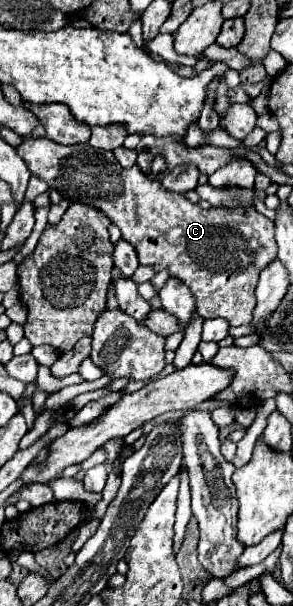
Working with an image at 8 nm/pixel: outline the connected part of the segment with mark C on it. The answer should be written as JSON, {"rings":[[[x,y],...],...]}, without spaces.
{"rings":[[[27,137],[23,141],[23,145],[17,149],[17,153],[23,157],[23,161],[27,163],[29,171],[41,179],[47,181],[49,187],[55,187],[61,195],[67,195],[67,197],[73,197],[73,201],[79,201],[79,203],[85,203],[85,205],[93,205],[97,209],[101,209],[123,233],[123,239],[129,241],[135,251],[137,251],[137,257],[139,257],[139,263],[141,265],[151,265],[155,271],[161,271],[161,269],[167,269],[169,271],[169,277],[177,277],[181,283],[185,283],[191,293],[195,295],[197,299],[197,309],[199,309],[199,315],[203,319],[213,319],[213,317],[221,317],[225,319],[229,325],[245,325],[253,319],[253,309],[255,309],[255,285],[257,285],[257,277],[261,273],[261,269],[277,257],[277,243],[275,243],[275,237],[273,237],[273,221],[263,217],[261,213],[257,213],[253,207],[243,211],[243,209],[235,209],[235,211],[229,211],[229,209],[219,209],[219,207],[211,207],[211,209],[201,209],[199,205],[193,205],[187,197],[179,195],[179,193],[173,193],[173,191],[167,191],[159,181],[153,181],[153,179],[147,179],[141,169],[137,169],[137,165],[133,169],[121,169],[121,165],[117,165],[115,161],[115,155],[111,151],[101,151],[101,149],[95,149],[91,147],[89,143],[81,143],[81,145],[59,145],[59,143],[53,143],[51,139],[41,139],[41,141],[33,141],[31,137]]]}

